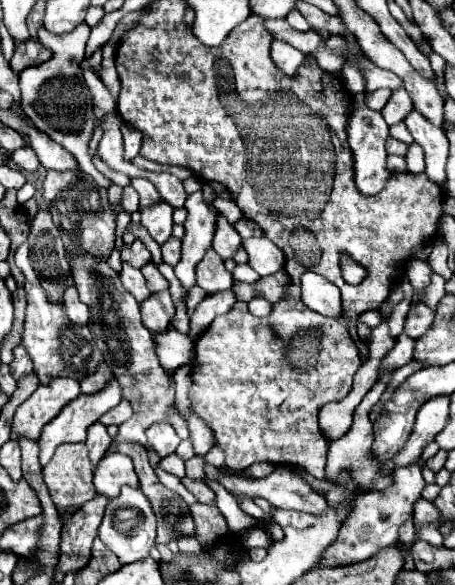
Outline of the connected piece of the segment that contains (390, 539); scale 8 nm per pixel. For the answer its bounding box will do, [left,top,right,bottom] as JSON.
[299,465,426,567]

